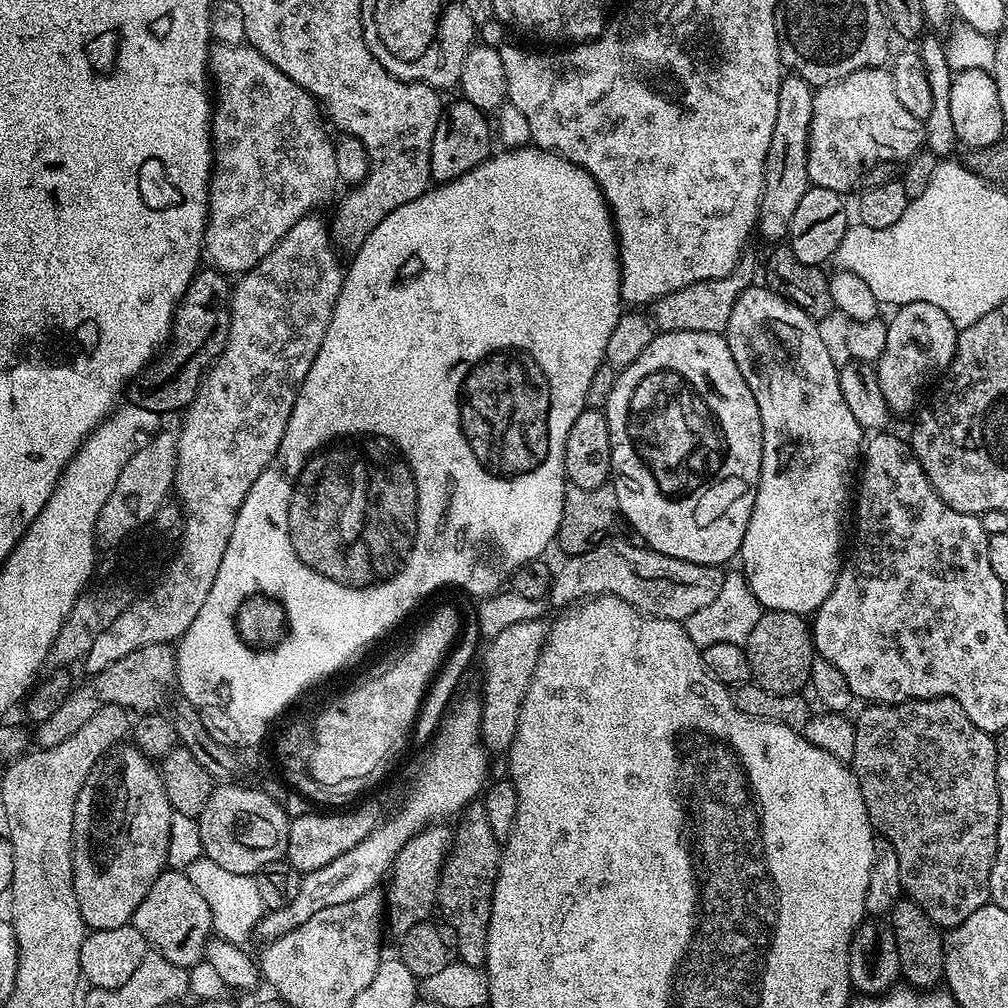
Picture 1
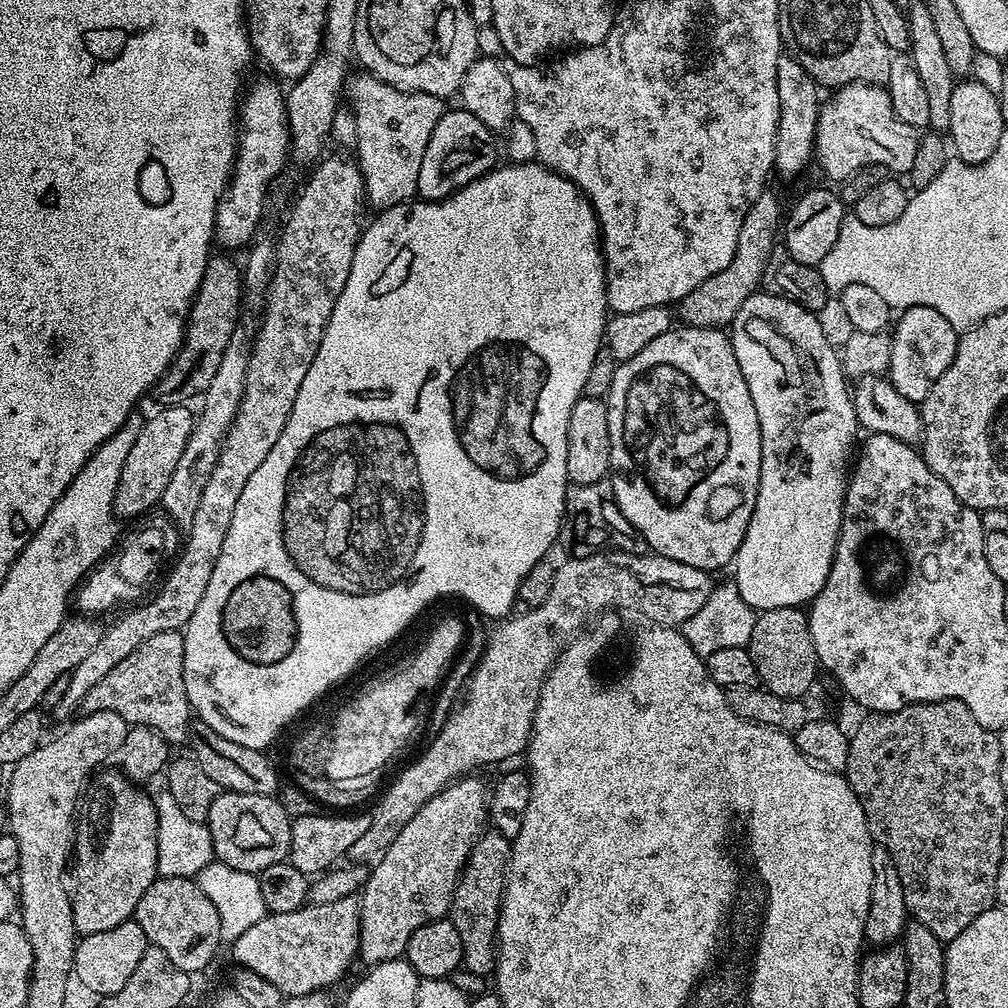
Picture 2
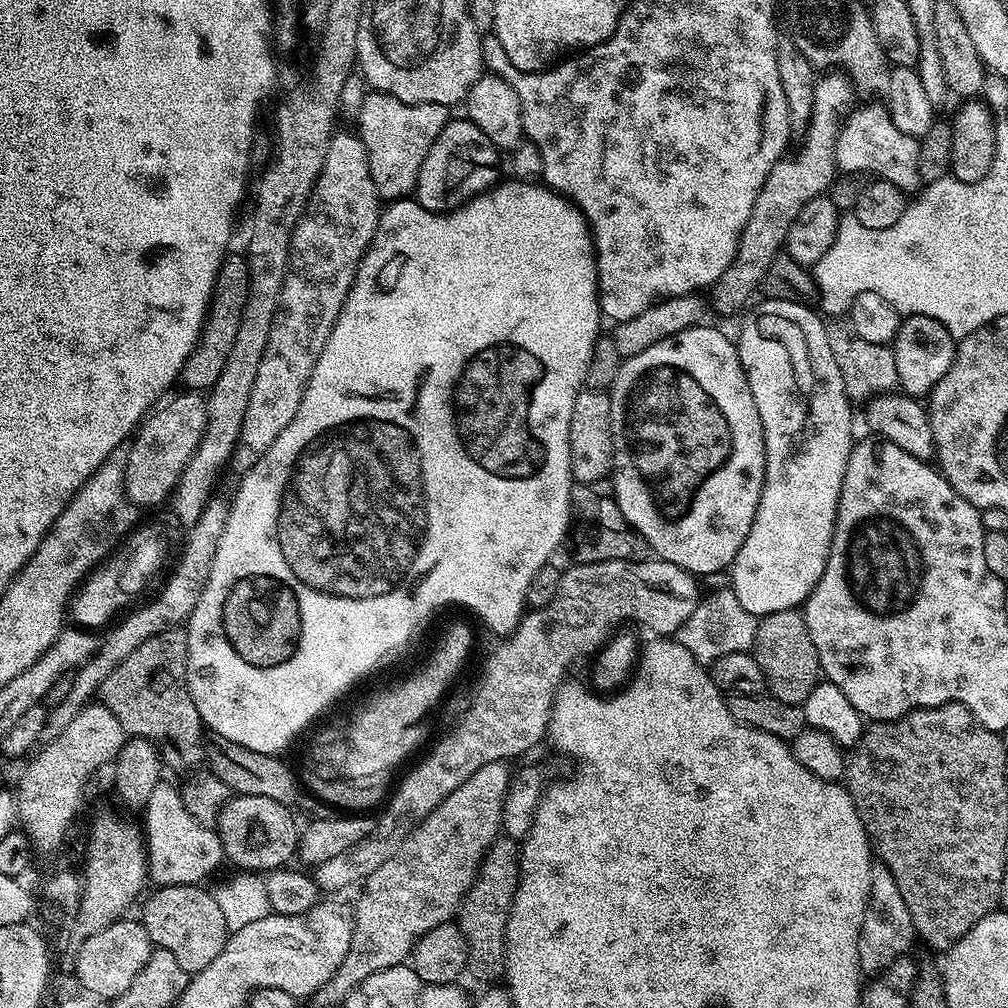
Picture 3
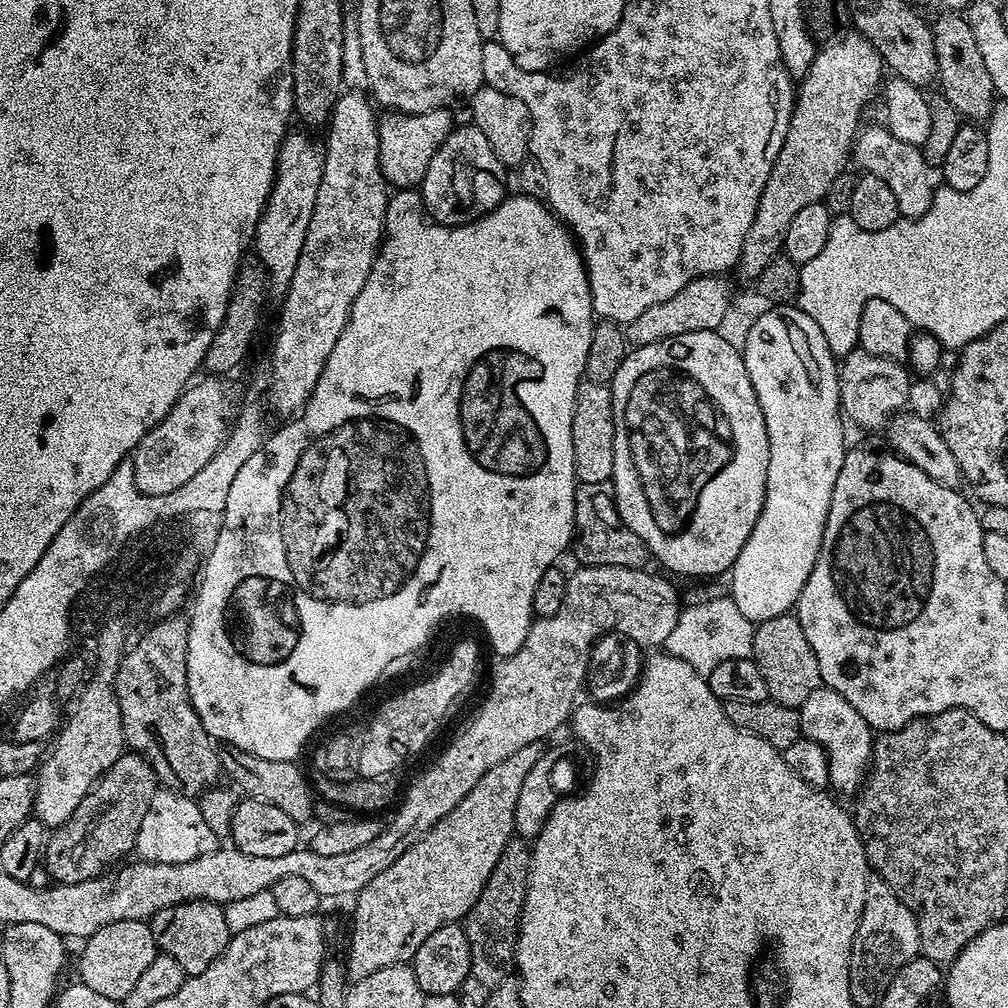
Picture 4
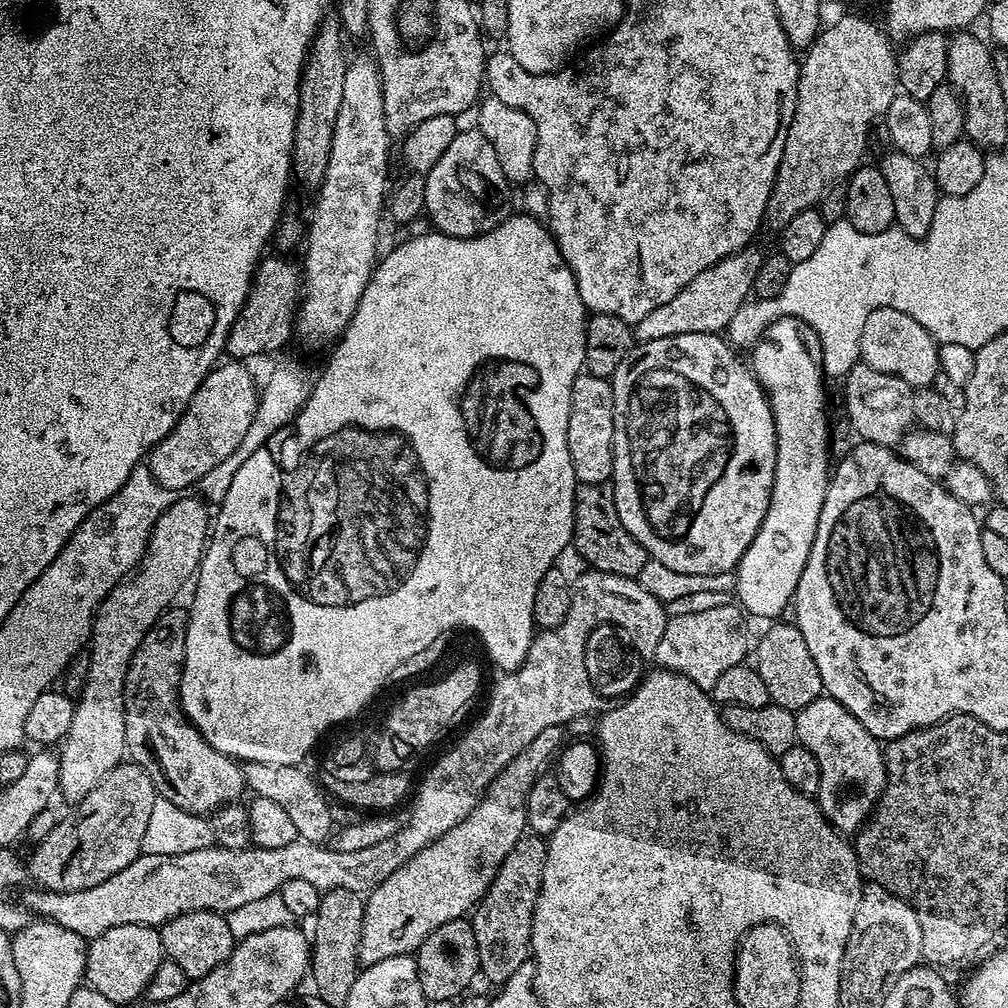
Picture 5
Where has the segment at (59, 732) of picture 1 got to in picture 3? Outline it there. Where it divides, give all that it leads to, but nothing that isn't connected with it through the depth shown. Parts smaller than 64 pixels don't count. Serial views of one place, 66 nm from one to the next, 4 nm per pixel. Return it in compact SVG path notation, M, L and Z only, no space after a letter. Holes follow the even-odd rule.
M183 627L168 628L164 632L159 632L154 638L150 638L146 642L142 642L142 646L138 646L138 650L134 650L134 654L130 654L126 657L124 661L102 681L98 696L99 699L104 699L103 707L107 709L107 711L114 713L117 718L119 718L120 725L124 727L125 733L127 733L129 737L141 736L143 740L149 740L149 742L160 751L161 761L163 761L167 767L169 764L174 771L186 772L185 774L188 774L193 770L199 769L201 767L199 764L203 765L205 763L206 729L204 727L203 720L200 719L198 710L194 706L194 702L190 698L190 690L188 689L188 634Z

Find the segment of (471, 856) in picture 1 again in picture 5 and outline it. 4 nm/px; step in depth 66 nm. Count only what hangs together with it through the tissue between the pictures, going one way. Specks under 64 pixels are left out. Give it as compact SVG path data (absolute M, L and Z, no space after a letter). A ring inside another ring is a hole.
M525 834L506 854L486 894L471 913L474 942L478 942L479 975L499 986L529 959L532 947L532 915L542 886L542 866L548 846L543 836Z

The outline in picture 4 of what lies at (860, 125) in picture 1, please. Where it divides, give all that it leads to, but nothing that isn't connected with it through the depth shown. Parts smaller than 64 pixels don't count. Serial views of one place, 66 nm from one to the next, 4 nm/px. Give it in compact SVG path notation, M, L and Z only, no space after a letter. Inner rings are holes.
M865 127L857 135L854 145L855 163L857 160L867 175L882 178L882 182L890 186L894 198L898 198L901 217L916 220L922 214L926 214L926 210L930 210L932 205L934 183L932 184L931 178L928 177L930 175L928 163L924 161L923 151L917 145L901 142L899 138L894 138L894 134L890 134L888 127L879 127Z

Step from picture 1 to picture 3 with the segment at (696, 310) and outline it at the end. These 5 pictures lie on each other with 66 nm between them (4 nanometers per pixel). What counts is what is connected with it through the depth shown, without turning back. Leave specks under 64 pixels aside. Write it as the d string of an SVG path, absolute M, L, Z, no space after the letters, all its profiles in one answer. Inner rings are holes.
M828 70L817 79L812 113L802 132L804 137L796 149L793 147L781 156L770 174L766 174L766 182L762 182L762 190L758 190L758 198L754 198L754 210L750 210L750 218L746 218L734 262L710 289L711 311L713 308L724 316L732 316L758 292L766 278L766 270L770 270L770 262L781 255L787 245L790 226L794 226L794 218L798 218L802 206L825 195L832 187L832 181L838 175L836 139L840 133L842 115L853 107L852 92L854 85L843 71Z

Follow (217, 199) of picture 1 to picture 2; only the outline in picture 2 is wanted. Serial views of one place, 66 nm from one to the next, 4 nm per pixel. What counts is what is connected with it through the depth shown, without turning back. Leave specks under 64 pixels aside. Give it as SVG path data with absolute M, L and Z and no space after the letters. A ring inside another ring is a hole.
M260 80L252 89L245 91L238 109L238 147L232 175L216 208L215 243L221 249L240 248L253 243L256 227L264 216L264 203L268 200L268 187L276 175L290 160L288 134L288 105L285 93L275 84L277 81Z

